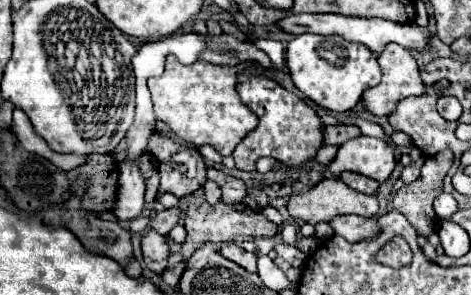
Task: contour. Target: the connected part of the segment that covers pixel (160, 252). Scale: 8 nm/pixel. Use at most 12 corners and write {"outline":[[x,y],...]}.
{"outline":[[155,230],[141,240],[147,268],[161,274],[169,258],[167,238]]}

